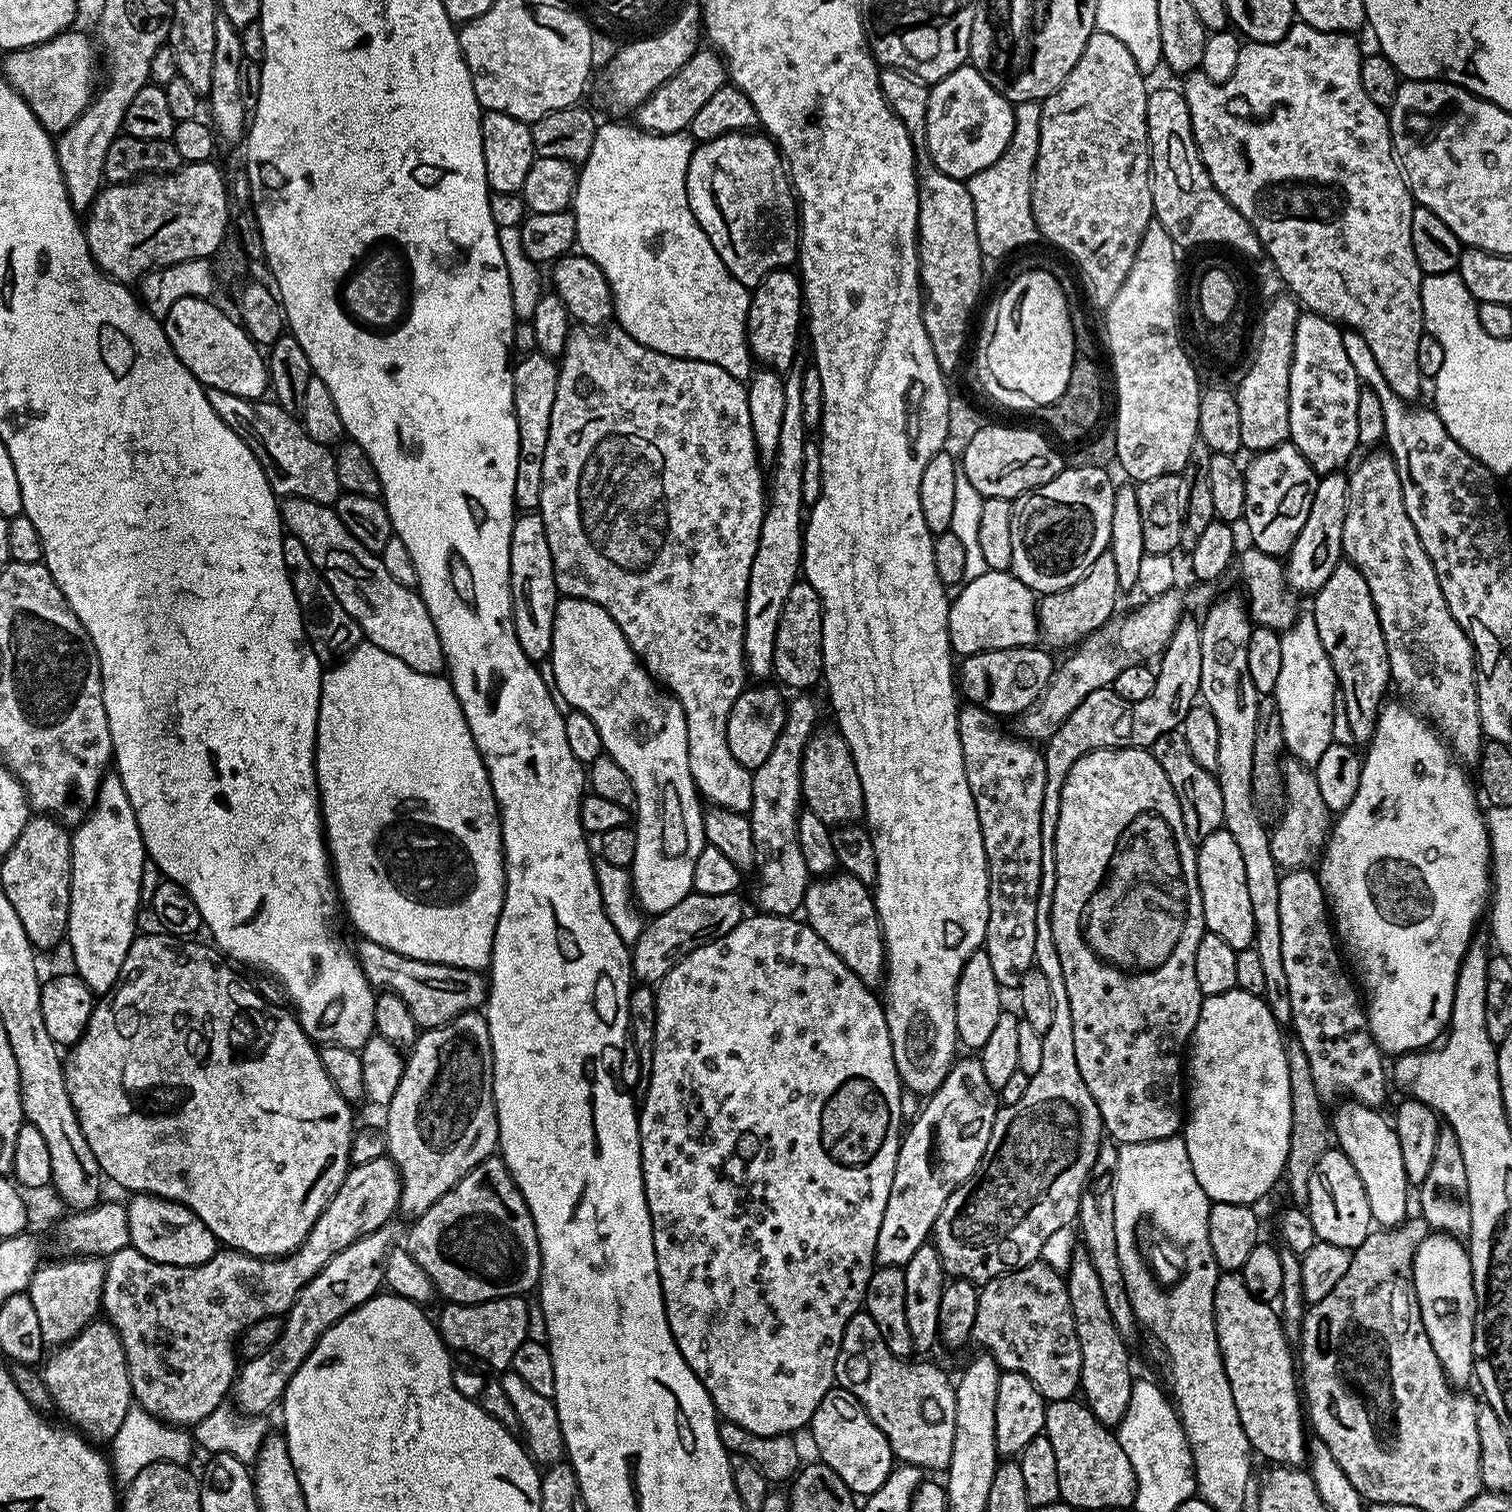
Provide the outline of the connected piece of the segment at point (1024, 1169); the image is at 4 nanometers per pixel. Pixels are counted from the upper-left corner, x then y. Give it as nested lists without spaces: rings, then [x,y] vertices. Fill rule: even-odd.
[[[1037,919],[1034,964],[1052,983],[1050,998],[1054,1001],[1050,1027],[1042,1033],[1042,1062],[1038,1066],[1038,1074],[1028,1078],[1026,1094],[1022,1094],[1019,1102],[1005,1104],[997,1111],[982,1162],[974,1174],[970,1174],[970,1178],[966,1178],[966,1182],[962,1182],[962,1186],[946,1198],[946,1206],[942,1206],[942,1214],[938,1214],[930,1237],[945,1273],[957,1280],[970,1280],[977,1286],[983,1286],[1005,1272],[1015,1272],[1017,1268],[1037,1263],[1044,1255],[1046,1238],[1068,1228],[1071,1220],[1073,1223],[1079,1217],[1080,1195],[1105,1135],[1098,1106],[1090,1090],[1086,1090],[1086,1082],[1082,1082],[1082,1070],[1078,1070],[1078,1058],[1074,1054],[1074,1018],[1070,1018],[1070,1002],[1066,982],[1062,978],[1058,946],[1054,946],[1051,919]]]

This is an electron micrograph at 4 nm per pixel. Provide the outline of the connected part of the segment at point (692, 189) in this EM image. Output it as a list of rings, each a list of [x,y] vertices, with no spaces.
[[[751,131],[728,132],[713,140],[697,143],[692,150],[686,194],[688,205],[706,238],[718,250],[718,258],[750,290],[778,268],[788,268],[798,260],[798,209],[780,149],[767,135],[751,136]]]

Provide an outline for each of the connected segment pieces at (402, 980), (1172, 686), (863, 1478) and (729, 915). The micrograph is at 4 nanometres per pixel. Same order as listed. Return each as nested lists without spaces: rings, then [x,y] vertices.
[[[363,938],[357,941],[354,944],[354,955],[368,983],[373,989],[398,994],[398,998],[410,1006],[410,1014],[414,1014],[417,1029],[437,1028],[464,1012],[474,1012],[485,1007],[490,984],[485,977],[483,980],[480,972],[406,958],[394,950],[386,950],[386,946],[378,946],[378,942]]]
[[[1180,619],[1158,663],[1160,668],[1156,672],[1154,694],[1150,694],[1150,698],[1142,698],[1142,702],[1130,702],[1112,691],[1111,687],[1094,690],[1086,694],[1086,698],[1082,698],[1082,702],[1068,715],[1066,722],[1062,722],[1062,726],[1058,726],[1058,730],[1043,745],[1046,770],[1046,786],[1042,794],[1044,841],[1055,841],[1062,786],[1066,782],[1066,774],[1070,774],[1070,766],[1074,766],[1078,758],[1099,748],[1151,749],[1153,742],[1162,734],[1175,732],[1183,725],[1186,710],[1197,703],[1202,682],[1202,634],[1199,619]]]
[[[833,1386],[818,1402],[818,1410],[814,1410],[810,1433],[816,1443],[816,1452],[819,1463],[830,1466],[842,1482],[846,1482],[848,1489],[857,1497],[867,1498],[871,1496],[882,1482],[892,1472],[894,1457],[890,1450],[890,1442],[886,1442],[886,1434],[874,1426],[874,1422],[866,1414],[866,1410],[845,1388]]]
[[[693,890],[686,898],[682,898],[682,902],[678,902],[678,906],[670,906],[670,910],[655,913],[645,923],[642,934],[630,948],[633,977],[645,985],[655,985],[686,954],[698,946],[709,944],[711,940],[730,934],[730,930],[734,930],[734,926],[738,926],[745,915],[744,904],[735,896],[735,891],[702,894]]]

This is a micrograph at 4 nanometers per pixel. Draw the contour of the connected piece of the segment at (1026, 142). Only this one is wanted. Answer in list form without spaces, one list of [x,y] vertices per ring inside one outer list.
[[[1036,100],[1017,104],[1013,107],[1015,114],[1014,132],[1006,150],[998,161],[984,171],[968,178],[966,182],[971,201],[974,202],[975,232],[978,234],[979,250],[987,259],[1002,258],[1020,246],[1039,239],[1039,232],[1033,218],[1032,178],[1037,162],[1038,138],[1041,136],[1041,103]]]

